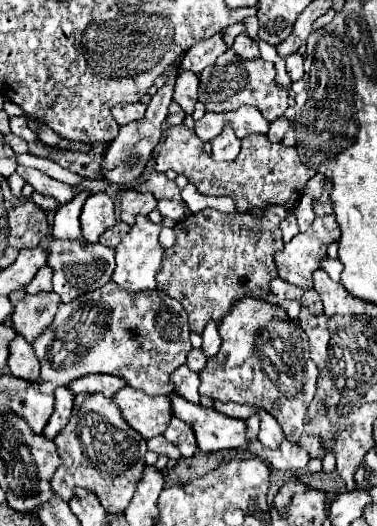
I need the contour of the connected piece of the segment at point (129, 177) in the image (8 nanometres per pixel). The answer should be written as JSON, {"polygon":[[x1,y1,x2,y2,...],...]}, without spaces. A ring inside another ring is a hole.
{"polygon":[[171,71,167,83,157,91,157,95,151,97,151,101,147,105,147,115,141,121,133,121,129,125,121,127,117,139,107,145,105,157,101,161,101,173,103,173,105,181,113,181,117,185,127,185,127,187,141,183,143,169,145,169,147,161,151,159,153,149,157,147,157,143,161,139,161,125,163,125,163,121,167,117,167,109,169,109,169,103,171,103,175,75,177,75,177,71]]}

